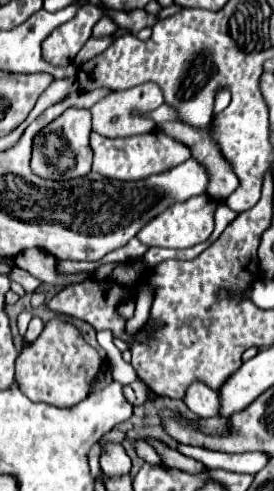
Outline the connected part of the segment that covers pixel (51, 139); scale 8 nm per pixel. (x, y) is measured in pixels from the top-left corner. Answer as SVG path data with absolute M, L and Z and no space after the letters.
M75 107L67 109L61 117L51 121L35 135L31 151L31 171L51 181L67 181L87 175L91 171L93 161L89 133L91 133L91 113L87 109L75 109Z

